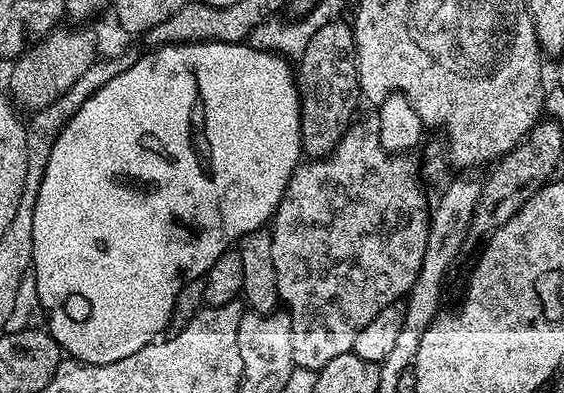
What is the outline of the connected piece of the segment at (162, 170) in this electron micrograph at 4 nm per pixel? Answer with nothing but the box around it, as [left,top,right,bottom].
[32,43,302,363]

